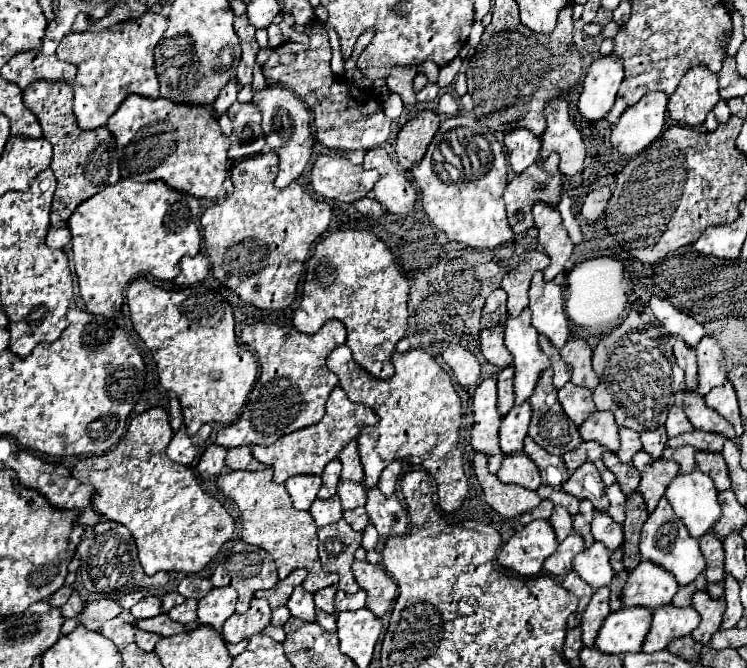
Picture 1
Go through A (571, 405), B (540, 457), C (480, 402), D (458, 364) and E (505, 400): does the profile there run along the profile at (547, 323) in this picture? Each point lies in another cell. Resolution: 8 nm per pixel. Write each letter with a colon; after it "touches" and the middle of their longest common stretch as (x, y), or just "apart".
A: apart
B: apart
C: apart
D: apart
E: apart

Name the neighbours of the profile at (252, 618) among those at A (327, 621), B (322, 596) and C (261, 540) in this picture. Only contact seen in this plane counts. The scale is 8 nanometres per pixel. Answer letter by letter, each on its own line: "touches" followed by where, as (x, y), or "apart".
A: apart
B: apart
C: apart

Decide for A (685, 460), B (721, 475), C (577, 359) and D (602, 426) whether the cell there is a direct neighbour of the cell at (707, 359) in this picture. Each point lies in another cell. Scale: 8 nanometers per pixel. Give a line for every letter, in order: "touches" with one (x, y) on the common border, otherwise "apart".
A: apart
B: apart
C: apart
D: apart

